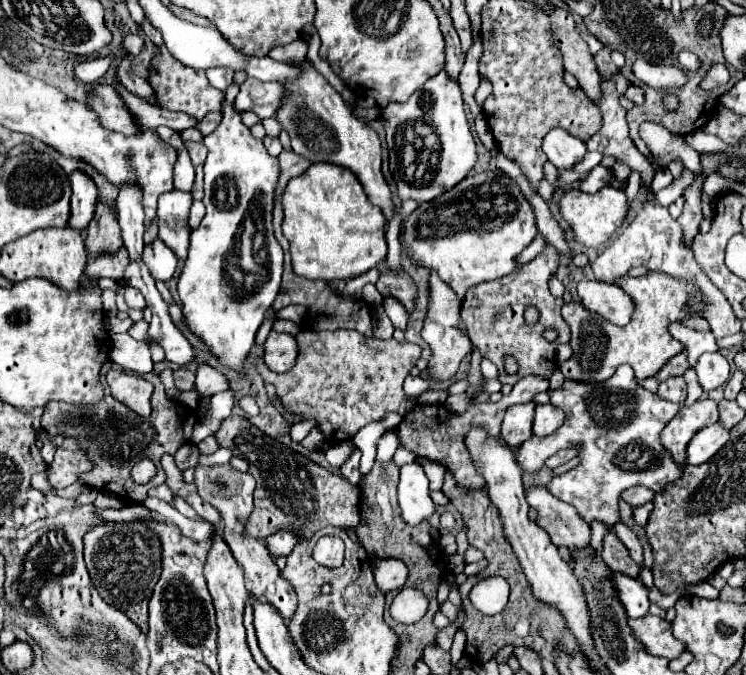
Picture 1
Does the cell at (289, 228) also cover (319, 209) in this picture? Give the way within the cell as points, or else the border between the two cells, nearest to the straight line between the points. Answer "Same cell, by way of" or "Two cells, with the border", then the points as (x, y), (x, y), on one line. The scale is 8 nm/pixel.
Same cell, by way of (293, 202)

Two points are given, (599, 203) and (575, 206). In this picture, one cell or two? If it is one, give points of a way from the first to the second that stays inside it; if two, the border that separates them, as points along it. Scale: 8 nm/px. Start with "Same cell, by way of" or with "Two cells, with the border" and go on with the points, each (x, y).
Same cell, by way of (587, 208)

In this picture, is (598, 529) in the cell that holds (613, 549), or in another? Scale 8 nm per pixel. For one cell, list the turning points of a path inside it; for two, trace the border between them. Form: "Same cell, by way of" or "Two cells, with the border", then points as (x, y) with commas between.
Two cells, with the border (601, 555), (601, 553), (603, 552), (603, 539), (605, 538), (607, 531), (609, 530)

